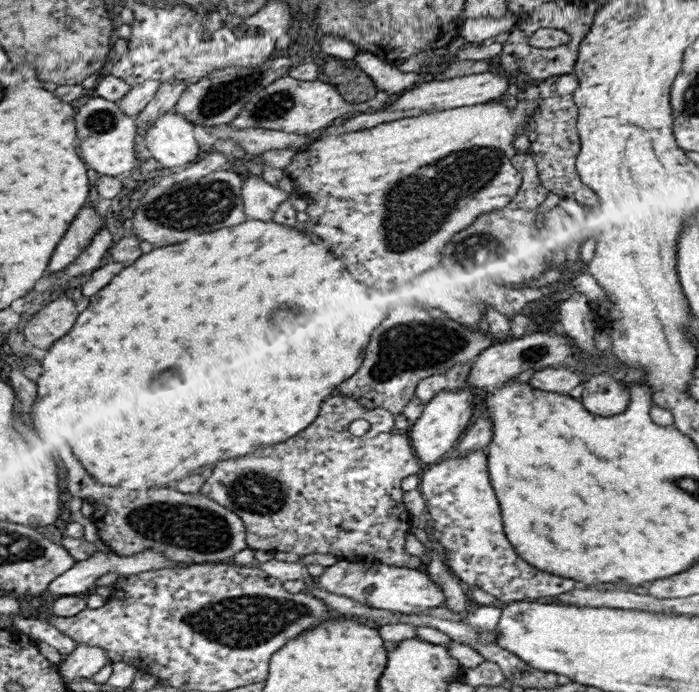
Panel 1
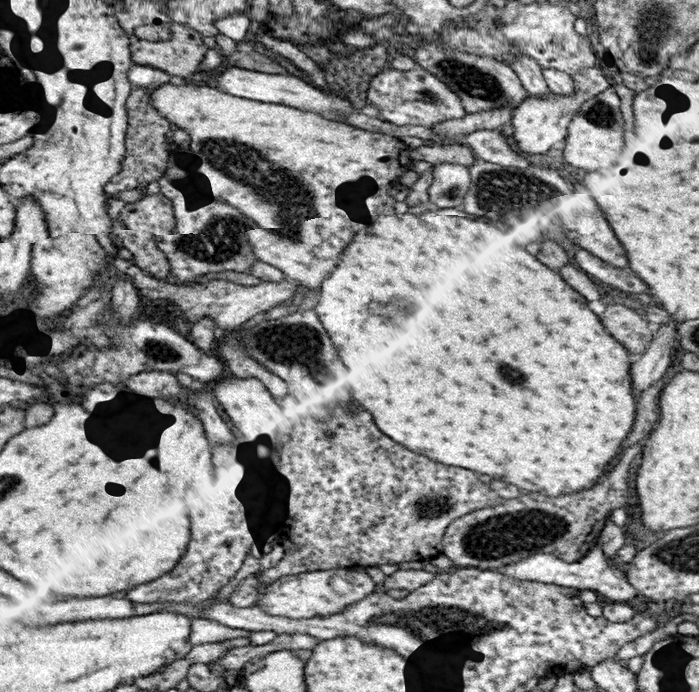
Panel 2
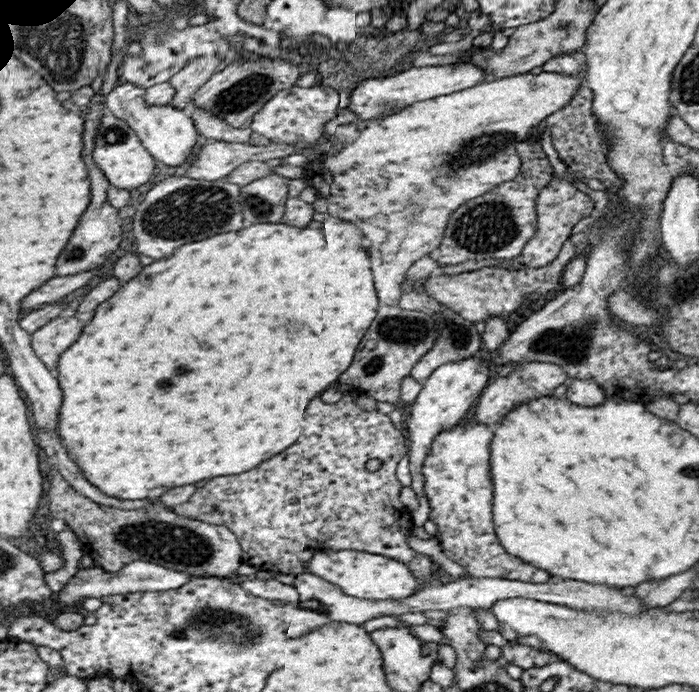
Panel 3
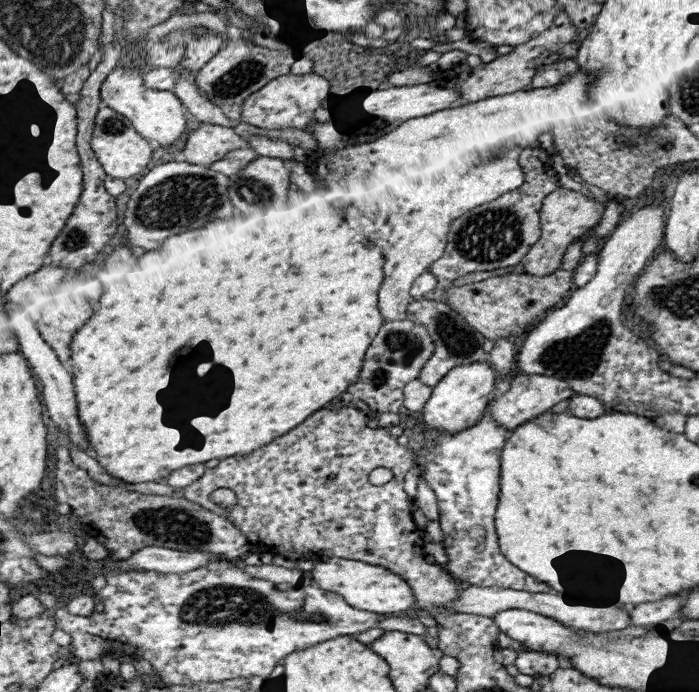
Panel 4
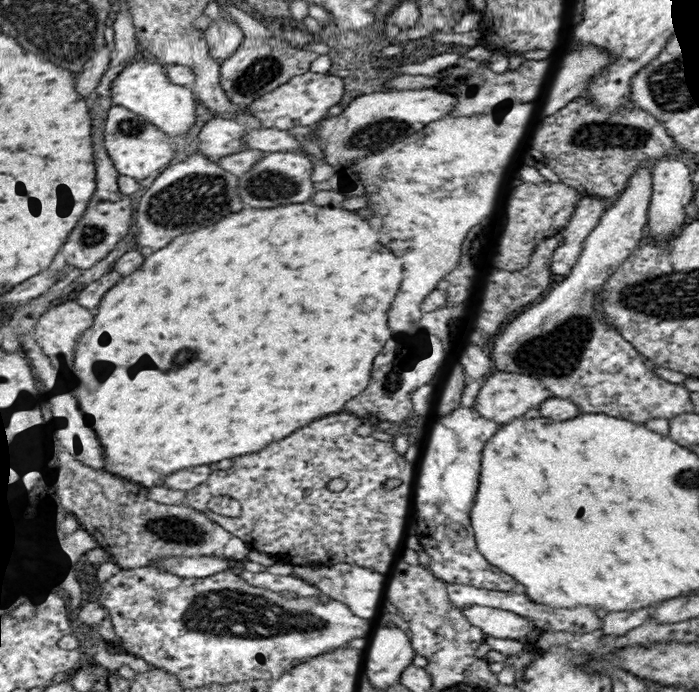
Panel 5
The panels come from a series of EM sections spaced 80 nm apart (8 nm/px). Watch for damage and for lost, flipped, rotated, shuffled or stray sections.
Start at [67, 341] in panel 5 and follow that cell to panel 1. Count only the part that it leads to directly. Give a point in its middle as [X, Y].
[51, 323]

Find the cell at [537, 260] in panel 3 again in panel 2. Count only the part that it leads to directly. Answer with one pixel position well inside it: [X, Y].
[153, 219]

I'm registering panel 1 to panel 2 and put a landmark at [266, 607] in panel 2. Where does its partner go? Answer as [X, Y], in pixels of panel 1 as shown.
[424, 599]

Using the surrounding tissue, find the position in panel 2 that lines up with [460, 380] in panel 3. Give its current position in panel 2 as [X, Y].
[236, 391]

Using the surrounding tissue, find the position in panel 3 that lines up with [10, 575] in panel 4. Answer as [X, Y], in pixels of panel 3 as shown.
[2, 592]

